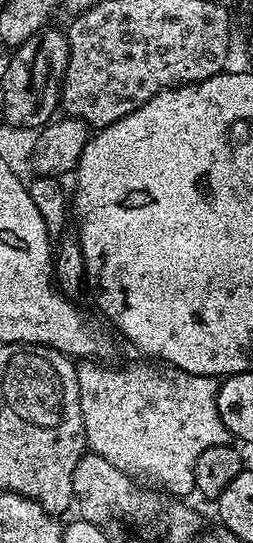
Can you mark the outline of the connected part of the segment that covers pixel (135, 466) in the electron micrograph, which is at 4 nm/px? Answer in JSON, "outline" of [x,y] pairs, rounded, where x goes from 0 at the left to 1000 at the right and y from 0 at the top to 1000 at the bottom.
{"outline":[[[328,665],[300,674],[304,716],[320,731],[320,768],[328,770],[324,807],[336,810],[340,821],[344,816],[360,821],[348,823],[356,836],[415,842],[415,849],[431,849],[431,856],[447,856],[466,867],[486,867],[522,878],[545,878],[553,884],[585,882],[597,888],[585,891],[609,893],[680,913],[739,915],[723,912],[759,910],[771,904],[771,851],[779,842],[794,842],[794,834],[810,834],[810,827],[897,816],[905,808],[905,796],[874,775],[858,738],[850,737],[866,729],[870,700],[846,691],[731,691],[719,687],[664,687],[656,681],[644,681],[648,685],[609,683],[605,678],[577,676],[577,672],[597,672],[577,667],[565,669],[542,670],[538,676],[407,676],[423,672],[395,672],[375,665]]]}

